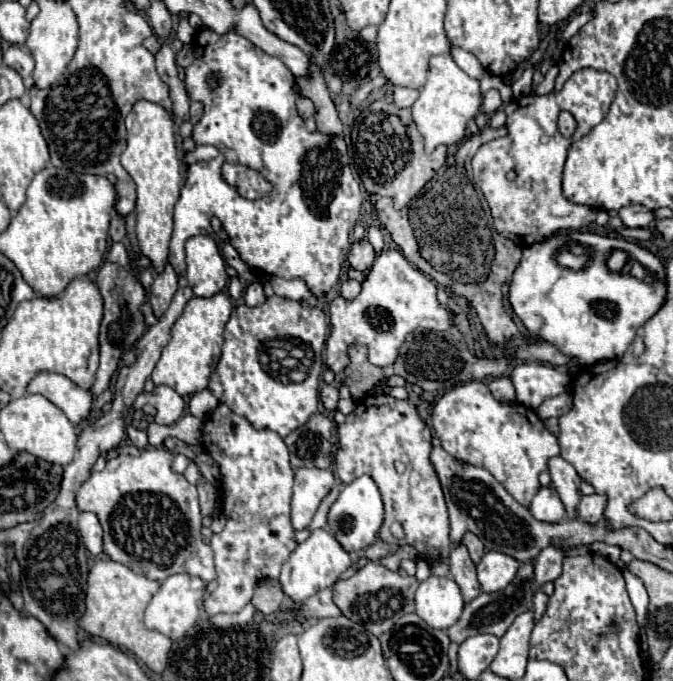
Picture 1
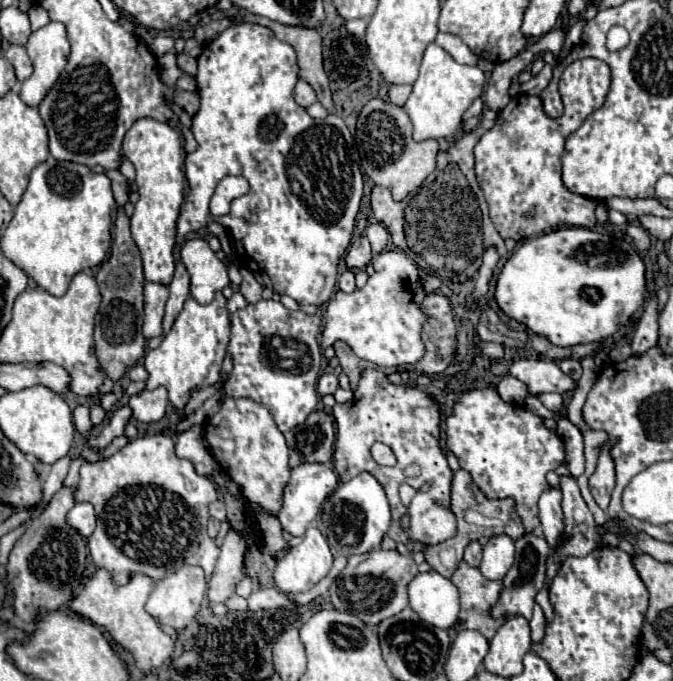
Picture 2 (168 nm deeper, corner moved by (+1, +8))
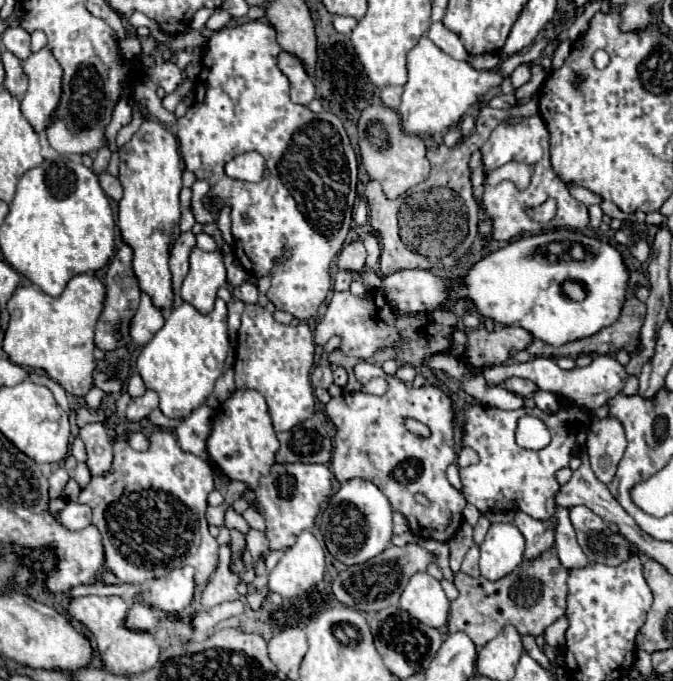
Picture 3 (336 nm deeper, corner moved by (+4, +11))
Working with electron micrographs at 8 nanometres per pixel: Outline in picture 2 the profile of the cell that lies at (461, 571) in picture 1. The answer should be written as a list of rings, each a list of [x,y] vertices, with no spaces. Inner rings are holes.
[[[465,561],[459,563],[451,581],[461,595],[461,613],[455,629],[475,629],[491,641],[497,629],[509,619],[493,619],[489,615],[489,607],[493,607],[497,595],[501,595],[501,581],[485,579],[479,569],[469,567]]]

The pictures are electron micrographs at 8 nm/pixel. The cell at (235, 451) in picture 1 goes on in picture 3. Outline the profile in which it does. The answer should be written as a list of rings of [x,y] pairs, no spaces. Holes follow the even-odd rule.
[[[236,390],[214,418],[212,434],[206,444],[214,464],[230,480],[240,480],[248,488],[256,490],[260,478],[268,476],[270,468],[276,464],[276,452],[280,448],[264,396],[256,390]]]

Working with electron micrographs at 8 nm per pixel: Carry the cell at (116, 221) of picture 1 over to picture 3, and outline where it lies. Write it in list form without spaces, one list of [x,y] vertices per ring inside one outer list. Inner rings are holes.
[[[102,146],[100,150],[98,150],[98,154],[96,154],[96,158],[94,158],[94,166],[92,166],[92,170],[96,172],[96,174],[102,174],[102,172],[106,172],[106,168],[108,168],[108,162],[110,162],[110,150],[108,150],[108,146]]]

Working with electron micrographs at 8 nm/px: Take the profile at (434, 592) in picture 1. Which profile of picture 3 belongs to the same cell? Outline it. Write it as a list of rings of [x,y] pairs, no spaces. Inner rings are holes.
[[[418,572],[410,578],[400,596],[400,606],[410,612],[410,616],[422,620],[422,624],[430,624],[432,628],[442,628],[450,614],[450,600],[440,582],[426,572]]]

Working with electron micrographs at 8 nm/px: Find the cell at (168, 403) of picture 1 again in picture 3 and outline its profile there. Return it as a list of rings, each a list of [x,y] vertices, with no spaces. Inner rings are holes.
[[[146,390],[142,396],[130,400],[130,404],[126,408],[126,418],[138,422],[138,420],[146,418],[156,406],[158,406],[158,394],[152,390]]]

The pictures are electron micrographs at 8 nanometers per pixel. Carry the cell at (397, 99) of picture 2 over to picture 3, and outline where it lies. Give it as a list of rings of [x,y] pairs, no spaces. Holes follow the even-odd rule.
[[[388,86],[388,88],[382,88],[382,102],[390,108],[398,108],[400,104],[400,96],[402,96],[404,88],[402,86]]]

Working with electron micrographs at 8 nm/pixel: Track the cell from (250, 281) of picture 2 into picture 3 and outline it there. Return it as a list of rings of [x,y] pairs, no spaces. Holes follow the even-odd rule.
[[[248,278],[244,284],[236,286],[236,288],[232,290],[232,294],[234,294],[236,300],[242,300],[244,304],[256,304],[256,302],[258,302],[258,288],[250,282],[250,278]]]

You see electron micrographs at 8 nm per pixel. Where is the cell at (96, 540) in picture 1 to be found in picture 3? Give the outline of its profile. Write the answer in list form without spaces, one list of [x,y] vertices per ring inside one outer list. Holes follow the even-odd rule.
[[[68,502],[66,508],[58,514],[58,520],[68,530],[78,532],[78,530],[84,530],[86,526],[90,526],[92,510],[86,504],[80,504],[80,502]]]

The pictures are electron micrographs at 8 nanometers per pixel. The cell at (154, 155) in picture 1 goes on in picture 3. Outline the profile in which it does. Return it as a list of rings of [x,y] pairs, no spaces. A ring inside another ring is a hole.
[[[144,120],[132,140],[122,146],[120,182],[124,196],[118,204],[118,228],[124,242],[134,250],[134,274],[140,288],[152,296],[158,308],[170,308],[174,304],[174,292],[170,286],[168,256],[180,222],[178,194],[182,188],[182,158],[176,138],[164,124],[156,120]]]

